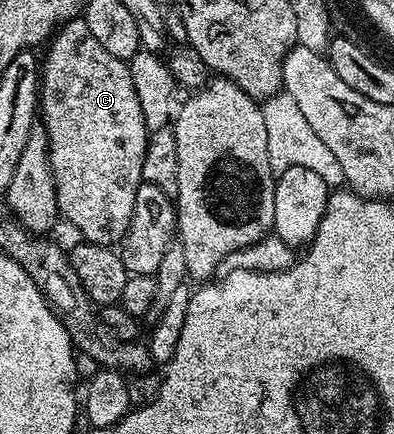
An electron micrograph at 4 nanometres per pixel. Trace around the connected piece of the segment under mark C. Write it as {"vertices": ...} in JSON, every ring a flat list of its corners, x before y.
{"vertices":[[83,16,69,18,62,23,56,29,47,48,47,59,42,59,41,62,38,109,41,111,43,127,47,130,47,155,49,156,49,164,51,165,53,180,55,181,57,208,64,223,67,221,69,225,76,226,83,233,81,235,82,241,92,242,98,246,114,247,116,244,122,243,123,239,127,237,127,229,133,216,133,200,137,196,137,188,144,181,143,161,145,160,145,148,147,147,147,136,149,133,145,124,145,116,141,112,141,100,137,100,137,88,133,88,131,67,124,59,113,56,113,52,107,51,99,43,97,36,93,36,93,32,89,32,89,24,86,17]]}

